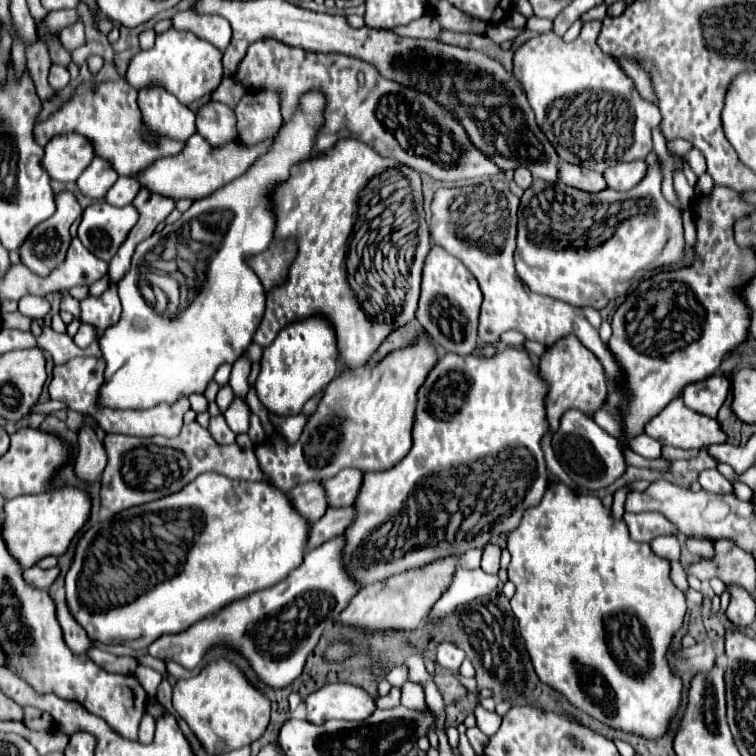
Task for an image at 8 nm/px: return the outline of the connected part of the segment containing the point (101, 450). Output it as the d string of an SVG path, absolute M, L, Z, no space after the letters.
M87 423L81 425L77 435L79 435L79 457L75 471L81 479L95 481L97 477L101 477L105 469L105 461L107 461L105 447L101 447L101 441L97 441L93 427Z

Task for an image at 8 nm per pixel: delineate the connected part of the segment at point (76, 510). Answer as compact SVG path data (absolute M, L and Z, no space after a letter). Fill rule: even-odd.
M65 485L61 489L53 489L47 493L13 497L5 505L5 525L3 525L3 537L9 547L9 553L25 569L29 565L35 565L43 557L67 553L75 535L89 521L89 513L91 513L91 497L73 485Z

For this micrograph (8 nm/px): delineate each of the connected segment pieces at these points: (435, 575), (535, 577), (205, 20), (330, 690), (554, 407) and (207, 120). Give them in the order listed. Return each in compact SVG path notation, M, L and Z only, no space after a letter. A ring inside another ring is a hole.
M449 555L437 561L431 561L425 567L411 569L399 575L393 575L381 583L373 583L363 587L347 605L347 609L339 615L341 623L367 627L367 629L415 629L423 619L425 613L433 607L433 601L445 593L445 585L453 581L453 573L457 569L459 555Z
M563 483L549 485L541 503L535 507L529 507L525 511L521 525L509 535L507 549L511 553L509 581L513 581L517 587L517 593L511 599L511 609L513 609L513 615L517 617L525 647L529 645L529 655L531 655L531 661L533 661L533 667L535 667L539 679L543 683L551 685L553 689L557 689L559 693L563 693L575 707L579 707L581 711L589 713L591 717L595 717L611 727L639 733L645 739L661 737L667 731L669 719L675 715L677 707L681 705L681 687L683 685L681 685L681 679L677 675L673 675L673 671L669 669L667 653L669 653L671 637L683 625L683 617L685 617L685 609L687 609L685 595L673 585L673 581L669 577L669 561L657 557L647 543L633 541L629 537L627 525L623 521L613 521L609 509L601 505L601 499L597 499L595 495L575 493Z
M197 11L177 13L173 17L173 27L181 31L197 33L197 37L213 43L221 51L225 51L231 41L231 25L227 19L219 15L201 15Z
M331 683L313 691L305 699L307 721L313 725L325 723L329 719L361 721L375 711L375 701L361 687L349 683Z
M573 335L557 341L545 351L545 355L539 361L539 375L545 377L549 385L549 395L545 403L547 403L547 419L553 433L559 429L559 421L565 411L579 409L587 417L593 417L593 413L605 405L605 397L609 393L605 371L597 361L597 357L589 353L589 349L585 349Z
M205 103L197 113L197 133L213 147L227 145L237 139L235 113L223 103Z

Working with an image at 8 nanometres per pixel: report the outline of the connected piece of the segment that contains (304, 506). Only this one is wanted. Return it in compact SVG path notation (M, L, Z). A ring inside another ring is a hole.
M309 481L305 485L297 485L289 493L295 509L307 517L311 523L319 521L325 511L327 511L327 501L325 501L325 487L319 481Z

